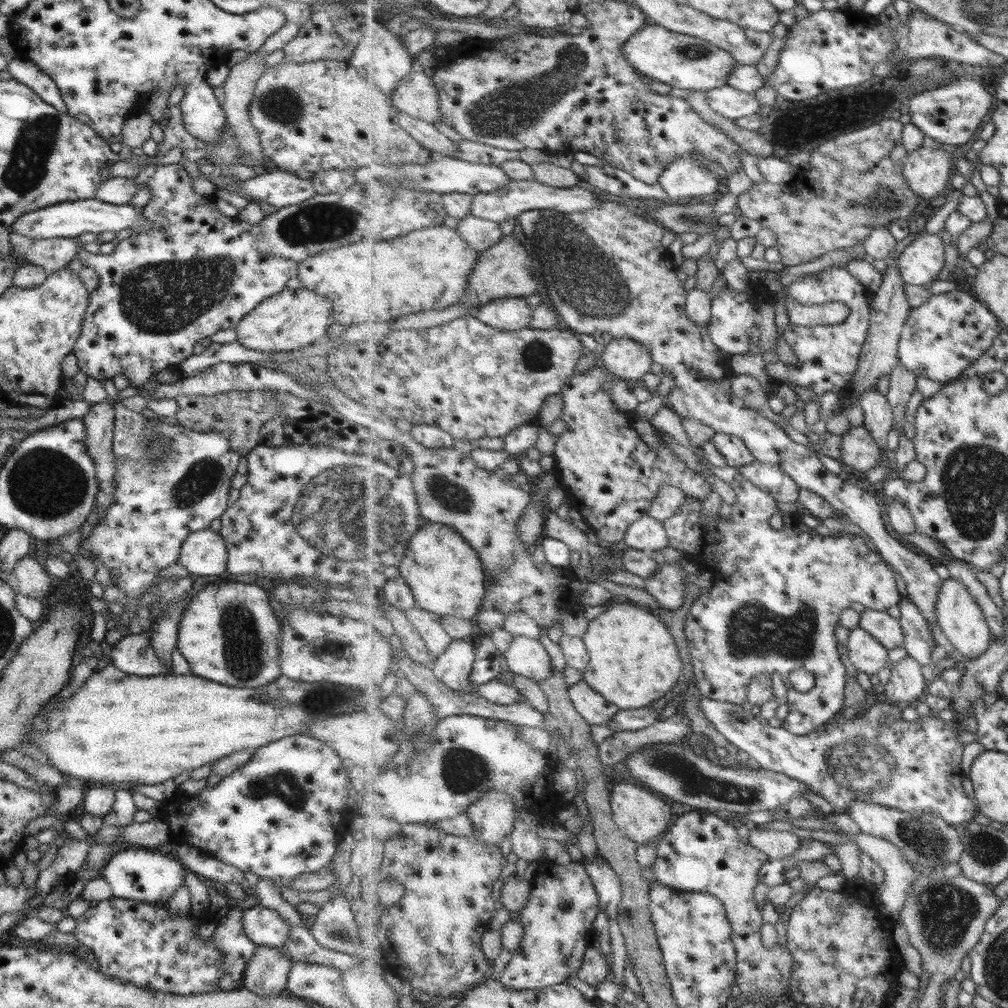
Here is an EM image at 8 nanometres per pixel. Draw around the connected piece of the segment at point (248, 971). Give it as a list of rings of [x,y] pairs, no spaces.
[[[256,946],[253,956],[247,962],[247,968],[242,973],[242,987],[257,996],[277,996],[286,990],[287,973],[291,960],[283,957],[280,949],[270,946]]]

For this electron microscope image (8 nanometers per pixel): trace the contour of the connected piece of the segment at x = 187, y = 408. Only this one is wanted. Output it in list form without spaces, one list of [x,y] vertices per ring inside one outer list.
[[[258,390],[229,391],[214,395],[181,395],[175,401],[178,407],[174,417],[179,425],[195,432],[219,433],[229,443],[229,448],[241,457],[258,445],[260,426],[268,420],[278,418],[283,411],[283,408],[278,408],[280,402],[269,392]]]

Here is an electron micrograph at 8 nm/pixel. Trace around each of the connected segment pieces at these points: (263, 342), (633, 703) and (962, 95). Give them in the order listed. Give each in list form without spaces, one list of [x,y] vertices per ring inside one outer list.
[[[285,286],[277,294],[272,294],[254,306],[234,330],[237,343],[265,355],[267,352],[289,353],[318,342],[333,323],[330,300],[301,286],[296,290]]]
[[[627,600],[610,602],[606,611],[590,621],[582,639],[590,656],[589,667],[583,675],[584,680],[621,709],[650,706],[659,698],[663,698],[664,694],[669,694],[683,676],[683,662],[669,628],[656,613]]]
[[[965,75],[955,77],[934,90],[917,93],[909,99],[909,116],[923,134],[941,144],[967,144],[976,138],[985,120],[993,112],[995,96],[991,96],[985,86]]]

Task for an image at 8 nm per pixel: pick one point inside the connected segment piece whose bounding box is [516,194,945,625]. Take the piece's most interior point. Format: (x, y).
(605, 270)

